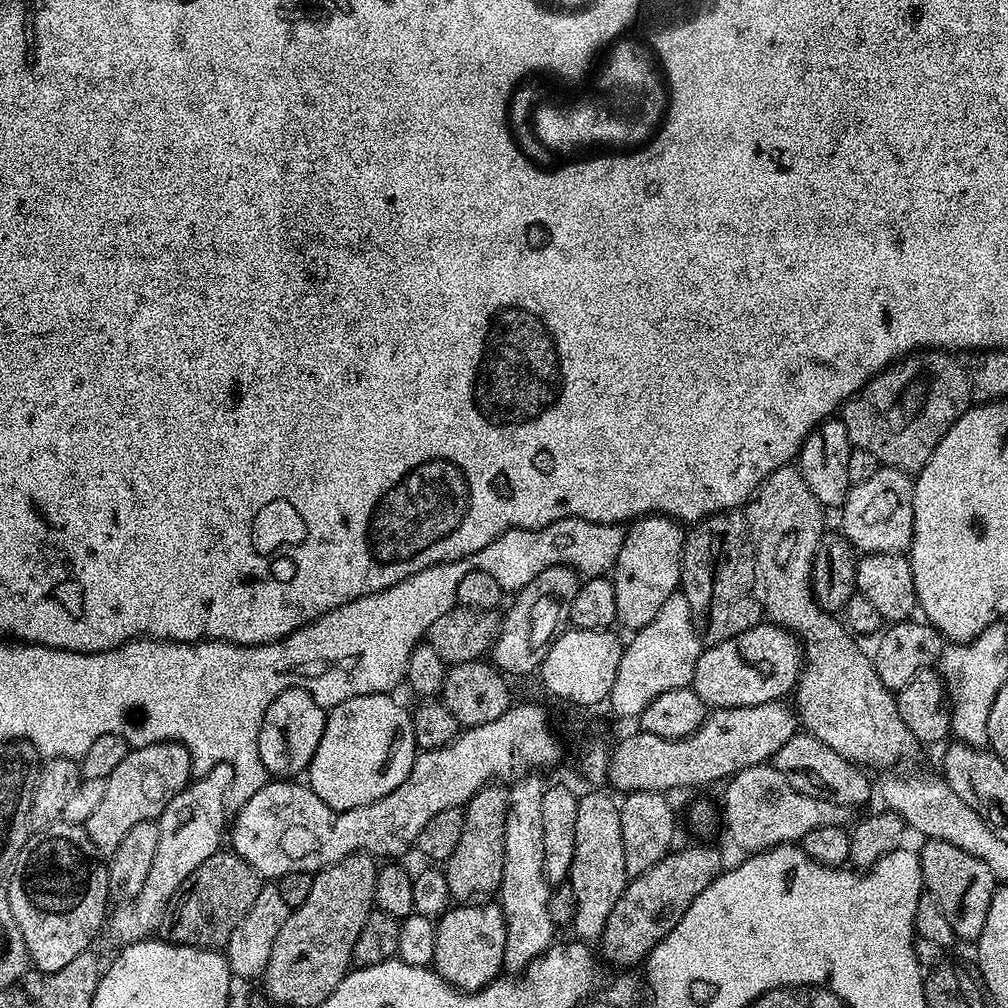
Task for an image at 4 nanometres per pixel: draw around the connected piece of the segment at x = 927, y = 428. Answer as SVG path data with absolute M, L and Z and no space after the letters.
M917 350L889 364L884 371L879 372L874 379L869 380L842 408L842 419L846 426L846 434L850 438L852 447L870 450L870 454L874 454L874 458L878 458L881 465L885 468L897 468L909 474L922 471L926 466L926 462L930 462L930 454L934 454L938 442L942 442L942 438L950 430L950 426L954 426L954 422L958 422L958 418L962 418L962 414L967 412L973 403L972 387L968 385L968 373L965 365L963 363L959 364L956 359L957 357L947 350Z

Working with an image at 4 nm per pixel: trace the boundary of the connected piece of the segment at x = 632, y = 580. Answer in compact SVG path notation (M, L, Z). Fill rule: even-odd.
M659 514L641 516L627 525L622 550L618 550L610 579L618 598L617 621L621 625L624 623L628 630L639 630L654 622L666 598L680 588L680 563L685 535L685 529L677 521Z

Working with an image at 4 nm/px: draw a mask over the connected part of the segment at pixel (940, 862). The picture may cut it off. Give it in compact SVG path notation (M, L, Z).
M925 839L923 843L918 851L927 895L942 906L942 914L946 914L957 941L975 942L982 934L982 926L986 926L986 914L990 914L990 902L998 887L996 875L982 858L974 858L974 854L966 854L966 850L950 846L950 842Z

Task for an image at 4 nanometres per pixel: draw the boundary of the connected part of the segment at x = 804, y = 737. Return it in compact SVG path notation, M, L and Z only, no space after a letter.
M797 734L778 750L774 757L774 767L802 794L811 796L822 796L832 799L835 804L842 805L843 808L851 809L852 804L864 804L871 796L874 796L874 784L864 777L865 769L852 763L852 761L842 758L826 742L807 734Z

